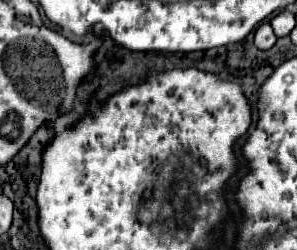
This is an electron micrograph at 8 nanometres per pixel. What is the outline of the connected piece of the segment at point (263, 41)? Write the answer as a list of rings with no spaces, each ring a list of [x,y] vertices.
[[[262,24],[256,34],[254,34],[254,44],[260,48],[260,50],[268,50],[272,48],[276,42],[276,34],[272,32],[272,26],[270,24]]]

